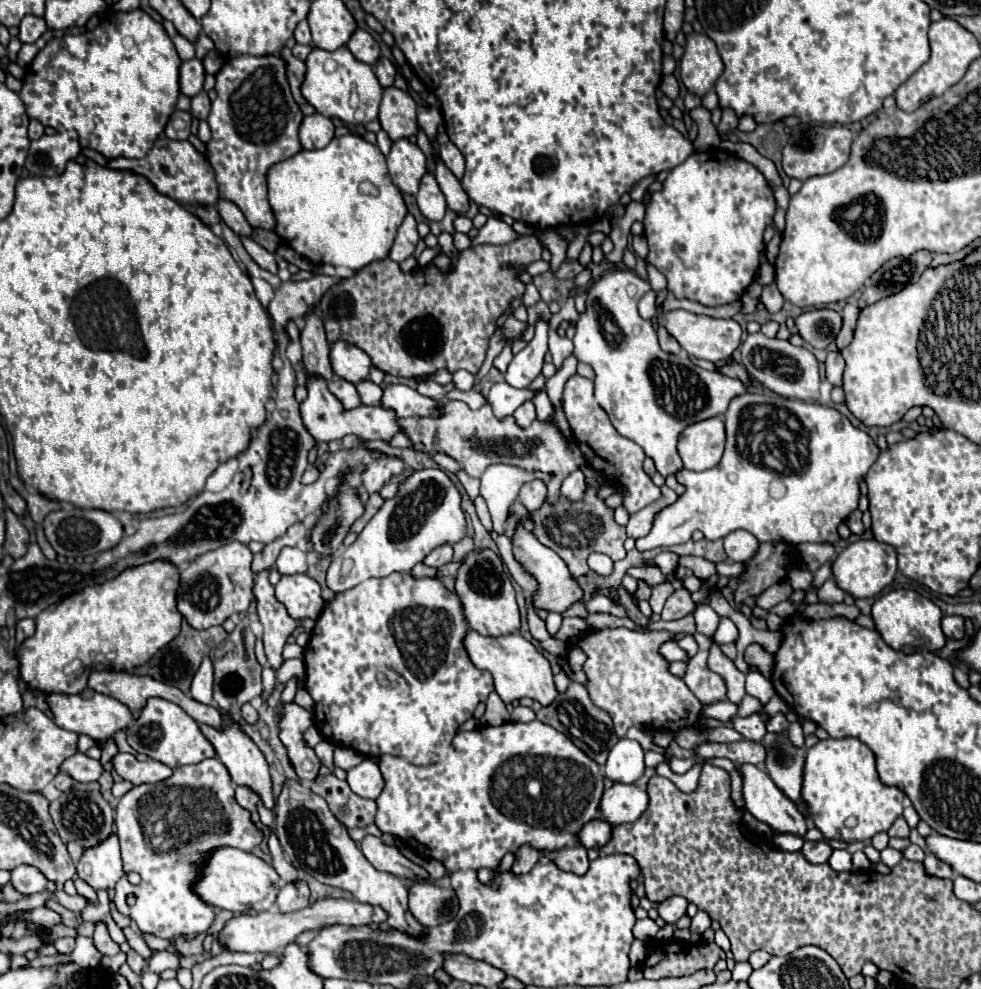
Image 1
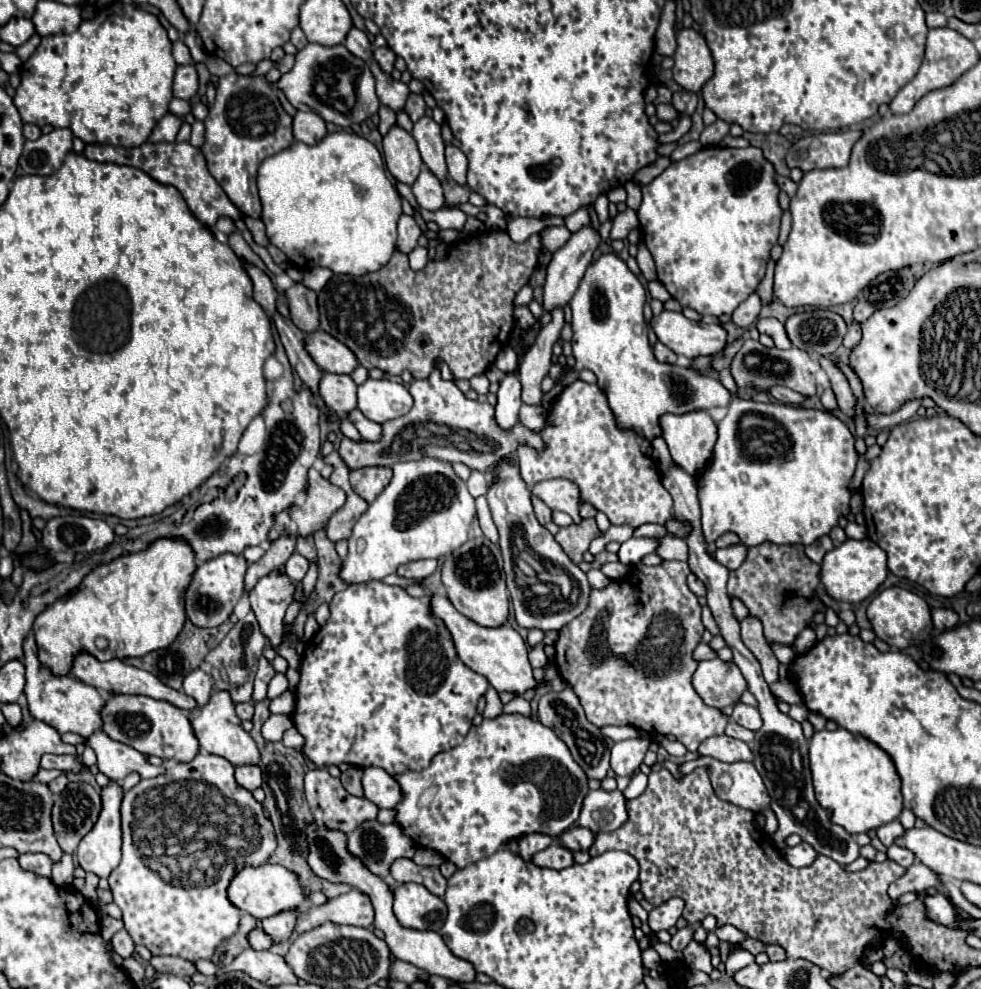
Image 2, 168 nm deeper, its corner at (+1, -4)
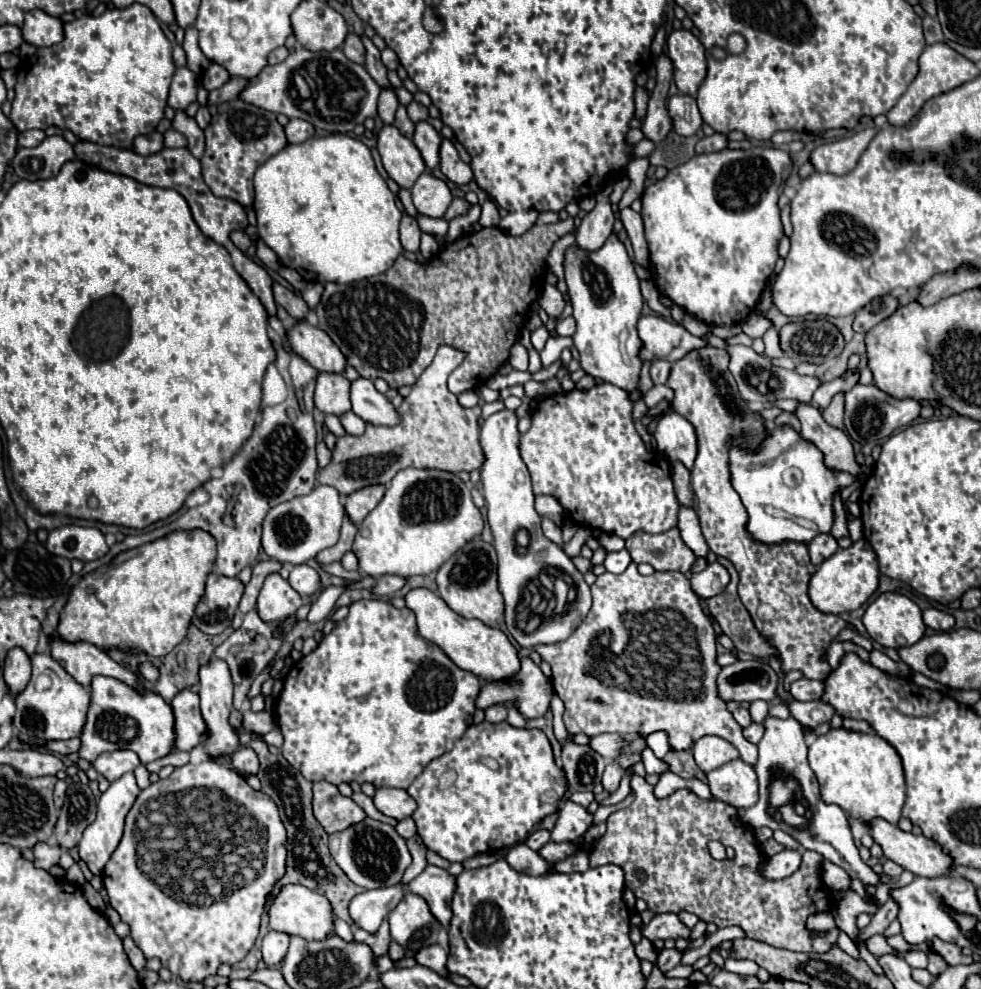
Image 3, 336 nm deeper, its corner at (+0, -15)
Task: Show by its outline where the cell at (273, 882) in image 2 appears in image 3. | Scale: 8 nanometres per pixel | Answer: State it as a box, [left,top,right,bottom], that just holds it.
[270,885,334,939]

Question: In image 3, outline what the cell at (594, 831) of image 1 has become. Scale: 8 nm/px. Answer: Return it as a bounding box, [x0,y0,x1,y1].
[538,843,578,863]

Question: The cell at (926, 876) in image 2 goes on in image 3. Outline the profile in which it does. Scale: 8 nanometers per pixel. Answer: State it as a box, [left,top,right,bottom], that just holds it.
[858,899,898,943]

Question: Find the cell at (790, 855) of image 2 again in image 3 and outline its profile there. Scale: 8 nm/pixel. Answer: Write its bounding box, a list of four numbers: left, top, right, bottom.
[758,849,802,879]

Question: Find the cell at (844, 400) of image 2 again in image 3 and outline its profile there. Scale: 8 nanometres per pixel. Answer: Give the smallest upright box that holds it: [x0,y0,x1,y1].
[844,385,920,445]

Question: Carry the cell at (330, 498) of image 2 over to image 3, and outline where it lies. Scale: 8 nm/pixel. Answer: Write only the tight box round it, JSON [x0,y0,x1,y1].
[262,485,344,565]

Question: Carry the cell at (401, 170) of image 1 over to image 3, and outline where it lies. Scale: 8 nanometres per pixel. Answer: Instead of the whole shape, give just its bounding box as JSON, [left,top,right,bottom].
[376,125,426,189]

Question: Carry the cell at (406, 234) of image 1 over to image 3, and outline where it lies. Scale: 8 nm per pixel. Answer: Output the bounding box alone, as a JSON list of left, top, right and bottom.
[400,215,422,253]

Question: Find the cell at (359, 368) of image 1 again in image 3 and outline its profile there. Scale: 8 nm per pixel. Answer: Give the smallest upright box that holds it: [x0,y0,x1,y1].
[286,319,346,373]

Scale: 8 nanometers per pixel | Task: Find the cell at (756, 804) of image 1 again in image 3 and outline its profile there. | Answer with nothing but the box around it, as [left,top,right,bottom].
[708,759,758,807]

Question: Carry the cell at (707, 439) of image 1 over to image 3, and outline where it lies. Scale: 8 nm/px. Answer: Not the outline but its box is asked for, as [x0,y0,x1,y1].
[654,413,698,469]

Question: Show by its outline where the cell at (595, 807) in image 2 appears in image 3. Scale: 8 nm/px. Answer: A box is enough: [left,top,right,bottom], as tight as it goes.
[550,801,592,841]

